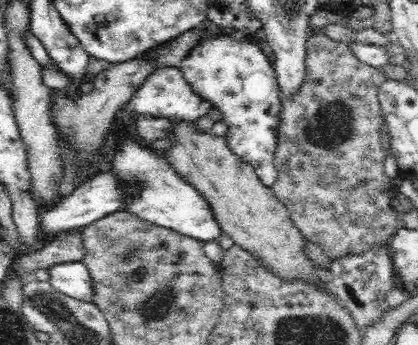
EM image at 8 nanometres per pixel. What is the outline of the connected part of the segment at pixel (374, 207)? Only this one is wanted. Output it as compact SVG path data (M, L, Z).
M323 31L322 33L309 36L305 43L307 49L306 57L306 77L304 83L300 85L298 93L292 95L290 99L286 99L280 95L280 118L277 149L275 153L274 163L277 166L277 178L272 184L273 194L286 206L290 212L291 220L298 227L306 240L312 241L319 245L332 260L337 260L342 255L360 255L366 249L378 247L378 245L388 245L393 235L399 230L396 227L396 211L390 205L392 199L398 195L396 191L392 191L392 180L384 171L385 157L384 149L380 143L382 136L381 128L383 127L384 118L382 118L382 110L380 110L380 102L378 101L378 89L380 85L386 81L386 75L383 74L381 68L372 67L356 58L356 54L348 48L346 42L339 42L330 39Z

